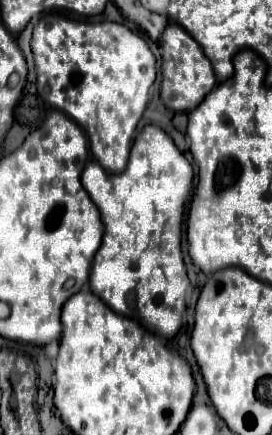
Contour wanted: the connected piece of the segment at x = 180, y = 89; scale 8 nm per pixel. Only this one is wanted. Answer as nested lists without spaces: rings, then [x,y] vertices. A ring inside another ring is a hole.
[[[171,22],[161,36],[161,58],[163,58],[163,82],[161,100],[175,112],[191,112],[217,84],[211,62],[203,54],[201,46],[189,36],[185,28]]]

